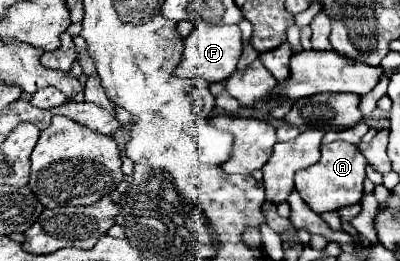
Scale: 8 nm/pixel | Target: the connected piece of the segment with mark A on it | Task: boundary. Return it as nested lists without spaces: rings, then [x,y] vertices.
[[[333,141],[321,145],[321,159],[315,165],[301,169],[295,175],[295,189],[315,213],[337,211],[361,201],[365,167],[367,167],[367,159],[361,155],[357,145],[351,145],[347,141]]]

